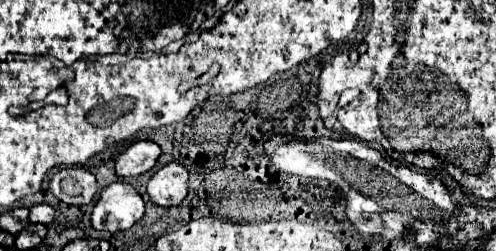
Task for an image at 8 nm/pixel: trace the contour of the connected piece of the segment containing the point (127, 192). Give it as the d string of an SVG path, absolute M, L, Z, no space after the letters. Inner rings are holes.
M112 183L108 185L100 199L94 205L91 214L91 224L96 231L128 231L136 221L144 215L144 201L138 191L128 183ZM106 217L106 223L102 223Z

